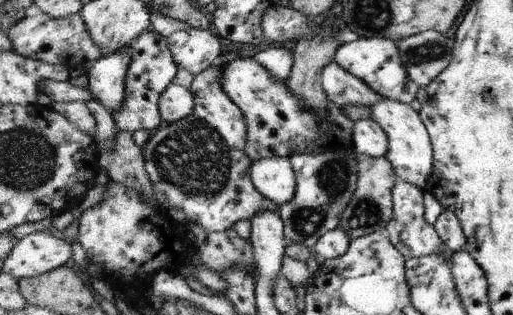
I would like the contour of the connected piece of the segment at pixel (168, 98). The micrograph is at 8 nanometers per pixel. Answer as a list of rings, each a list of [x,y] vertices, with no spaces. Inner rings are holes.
[[[173,83],[161,99],[161,110],[164,121],[173,124],[196,111],[196,93],[179,83]]]

